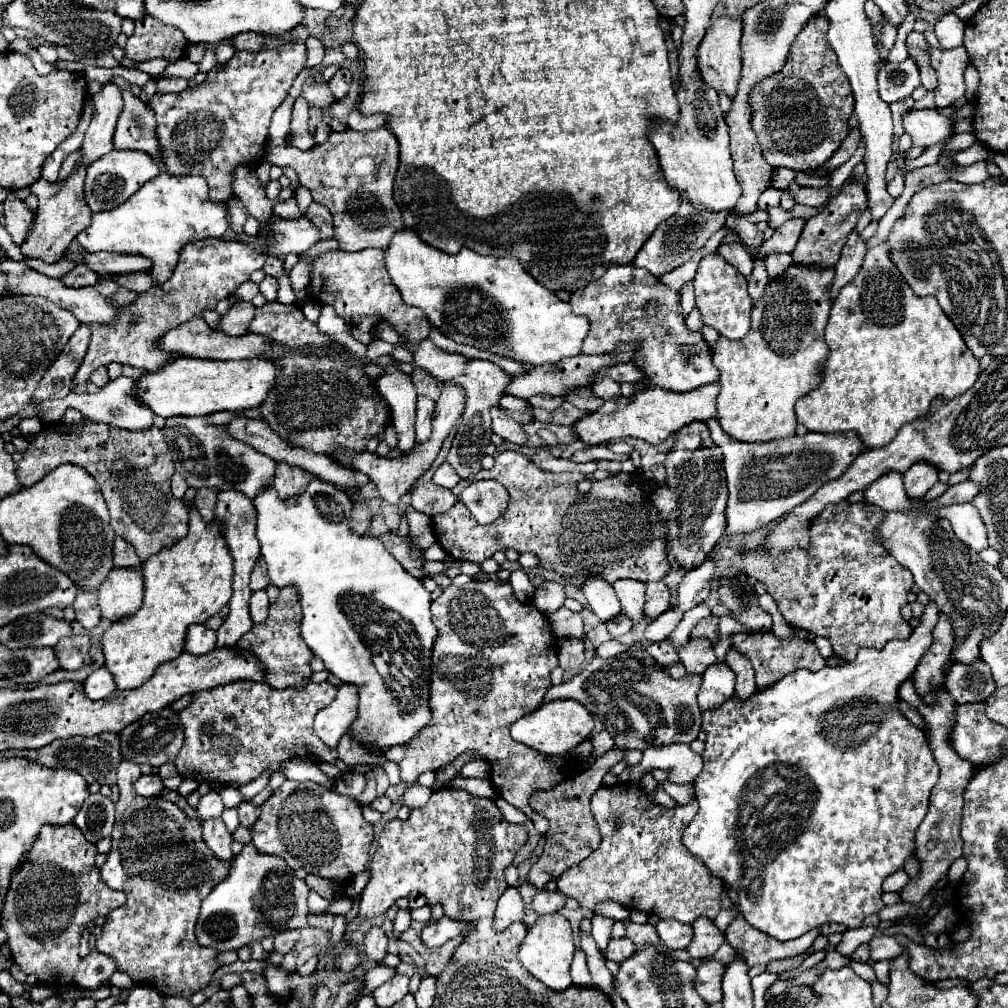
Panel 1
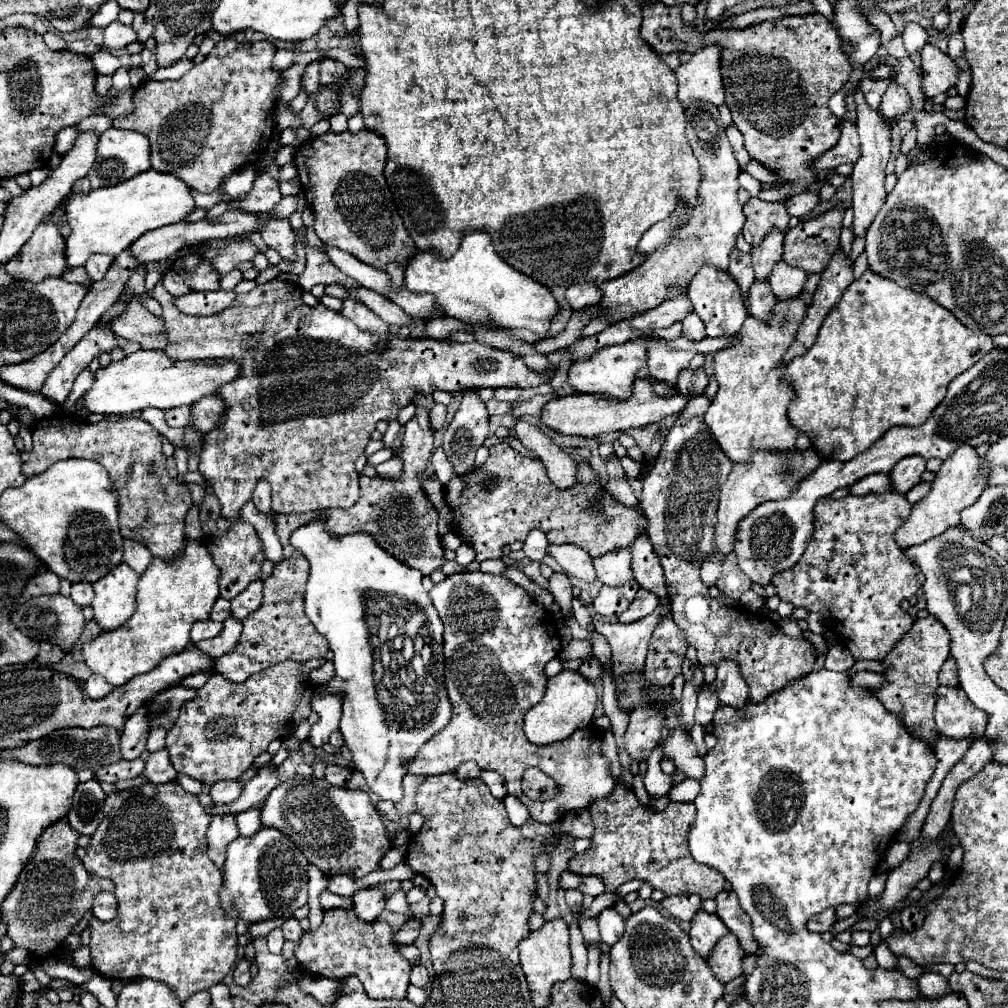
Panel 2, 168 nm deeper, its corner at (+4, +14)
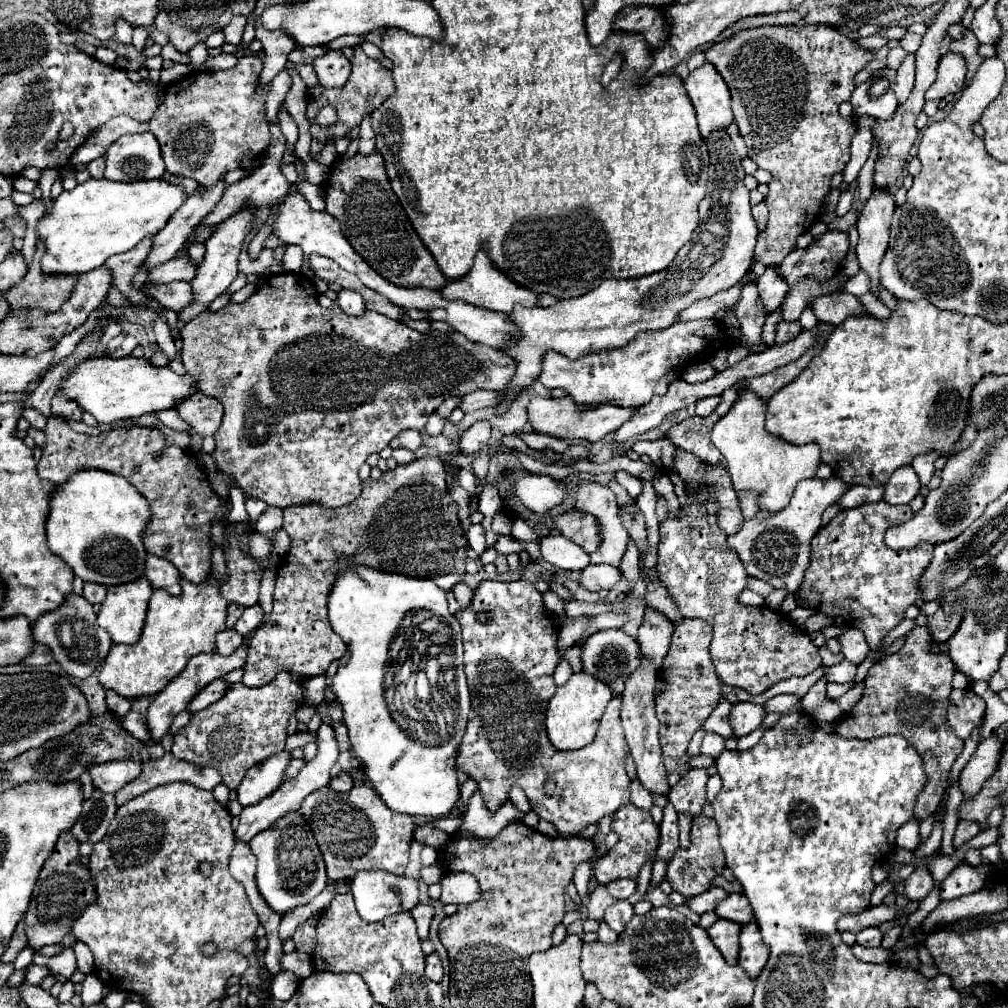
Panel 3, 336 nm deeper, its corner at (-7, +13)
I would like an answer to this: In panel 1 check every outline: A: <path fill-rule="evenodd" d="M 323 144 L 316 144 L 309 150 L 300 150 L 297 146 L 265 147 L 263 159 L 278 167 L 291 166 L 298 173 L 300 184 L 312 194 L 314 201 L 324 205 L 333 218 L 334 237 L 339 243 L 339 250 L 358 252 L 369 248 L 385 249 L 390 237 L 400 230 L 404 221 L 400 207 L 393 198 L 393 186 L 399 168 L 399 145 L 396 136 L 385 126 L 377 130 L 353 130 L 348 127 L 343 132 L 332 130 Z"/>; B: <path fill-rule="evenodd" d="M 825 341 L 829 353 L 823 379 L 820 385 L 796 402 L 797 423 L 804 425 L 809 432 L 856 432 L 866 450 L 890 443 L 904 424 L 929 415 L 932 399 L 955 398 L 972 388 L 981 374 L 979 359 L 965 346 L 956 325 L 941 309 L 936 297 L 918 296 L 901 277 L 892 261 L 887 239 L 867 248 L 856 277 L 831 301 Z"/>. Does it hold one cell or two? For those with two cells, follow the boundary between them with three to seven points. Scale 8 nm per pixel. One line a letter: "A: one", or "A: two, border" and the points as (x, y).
A: one
B: one

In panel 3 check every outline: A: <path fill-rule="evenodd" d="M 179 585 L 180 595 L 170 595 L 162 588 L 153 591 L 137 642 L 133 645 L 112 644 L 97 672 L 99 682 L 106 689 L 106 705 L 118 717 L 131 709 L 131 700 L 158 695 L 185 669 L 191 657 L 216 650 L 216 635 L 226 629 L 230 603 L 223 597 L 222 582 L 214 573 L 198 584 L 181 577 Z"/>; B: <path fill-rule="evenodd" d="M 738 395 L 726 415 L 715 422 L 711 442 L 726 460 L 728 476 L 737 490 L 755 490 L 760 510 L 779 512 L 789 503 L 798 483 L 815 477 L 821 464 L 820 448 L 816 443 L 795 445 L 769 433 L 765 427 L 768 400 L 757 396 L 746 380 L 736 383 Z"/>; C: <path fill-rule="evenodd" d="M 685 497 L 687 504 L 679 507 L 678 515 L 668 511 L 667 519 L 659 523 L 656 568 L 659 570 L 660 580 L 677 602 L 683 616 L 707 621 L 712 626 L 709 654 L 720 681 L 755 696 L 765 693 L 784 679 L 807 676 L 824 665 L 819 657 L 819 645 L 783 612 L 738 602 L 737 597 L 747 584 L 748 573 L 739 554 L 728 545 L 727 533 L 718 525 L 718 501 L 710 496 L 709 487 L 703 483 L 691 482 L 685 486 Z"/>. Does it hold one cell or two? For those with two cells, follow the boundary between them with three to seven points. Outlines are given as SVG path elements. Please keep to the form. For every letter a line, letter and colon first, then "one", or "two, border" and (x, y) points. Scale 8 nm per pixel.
A: two, border (106, 690), (114, 690), (130, 700)
B: one
C: one

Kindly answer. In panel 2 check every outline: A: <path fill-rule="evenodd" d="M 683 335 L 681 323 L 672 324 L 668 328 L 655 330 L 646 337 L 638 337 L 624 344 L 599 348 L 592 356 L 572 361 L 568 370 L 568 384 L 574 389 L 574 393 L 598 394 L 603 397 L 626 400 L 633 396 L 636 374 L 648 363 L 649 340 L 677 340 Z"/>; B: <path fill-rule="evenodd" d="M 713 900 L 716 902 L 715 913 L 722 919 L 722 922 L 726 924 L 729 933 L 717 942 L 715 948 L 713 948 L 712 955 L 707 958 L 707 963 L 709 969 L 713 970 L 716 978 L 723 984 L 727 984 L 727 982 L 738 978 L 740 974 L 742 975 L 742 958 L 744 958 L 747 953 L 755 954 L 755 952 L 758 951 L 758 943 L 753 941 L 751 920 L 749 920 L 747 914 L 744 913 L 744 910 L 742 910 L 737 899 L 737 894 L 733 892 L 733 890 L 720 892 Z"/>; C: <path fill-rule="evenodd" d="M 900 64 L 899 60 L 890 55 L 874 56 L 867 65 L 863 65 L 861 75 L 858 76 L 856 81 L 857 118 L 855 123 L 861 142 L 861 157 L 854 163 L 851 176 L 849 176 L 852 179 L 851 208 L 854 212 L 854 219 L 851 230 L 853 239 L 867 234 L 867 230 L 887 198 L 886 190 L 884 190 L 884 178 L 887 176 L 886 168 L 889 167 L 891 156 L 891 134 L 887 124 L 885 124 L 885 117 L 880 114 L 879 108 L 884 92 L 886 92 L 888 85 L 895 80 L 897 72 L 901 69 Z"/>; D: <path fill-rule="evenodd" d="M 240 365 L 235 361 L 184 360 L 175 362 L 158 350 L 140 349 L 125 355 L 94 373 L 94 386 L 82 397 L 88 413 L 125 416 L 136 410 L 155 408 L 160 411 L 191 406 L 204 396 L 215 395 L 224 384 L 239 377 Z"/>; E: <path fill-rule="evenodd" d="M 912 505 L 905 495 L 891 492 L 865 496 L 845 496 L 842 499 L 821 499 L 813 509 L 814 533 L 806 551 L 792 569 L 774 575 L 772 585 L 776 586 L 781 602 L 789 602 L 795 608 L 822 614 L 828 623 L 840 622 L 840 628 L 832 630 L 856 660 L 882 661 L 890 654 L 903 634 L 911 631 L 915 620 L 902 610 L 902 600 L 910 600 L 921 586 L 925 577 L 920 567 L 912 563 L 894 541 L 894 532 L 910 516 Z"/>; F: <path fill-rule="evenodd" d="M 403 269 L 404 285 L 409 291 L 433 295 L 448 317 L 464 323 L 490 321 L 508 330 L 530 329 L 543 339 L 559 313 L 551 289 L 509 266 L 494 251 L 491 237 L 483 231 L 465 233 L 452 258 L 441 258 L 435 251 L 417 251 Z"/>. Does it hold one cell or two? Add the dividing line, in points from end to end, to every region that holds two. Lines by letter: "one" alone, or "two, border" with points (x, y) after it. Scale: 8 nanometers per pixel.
A: one
B: two, border (729, 933), (731, 932), (736, 937), (739, 944), (747, 952)
C: two, border (856, 88), (863, 94), (865, 102), (878, 111)
D: one
E: one
F: one

